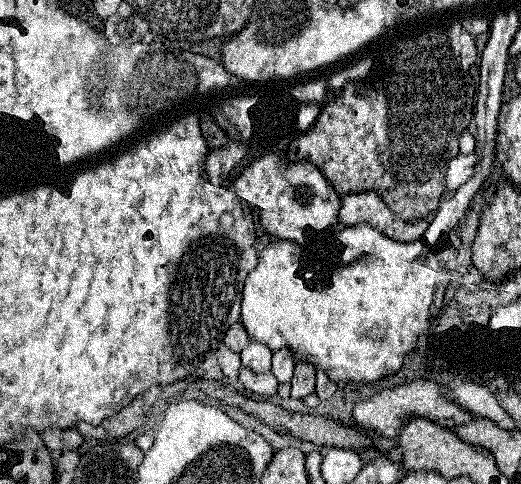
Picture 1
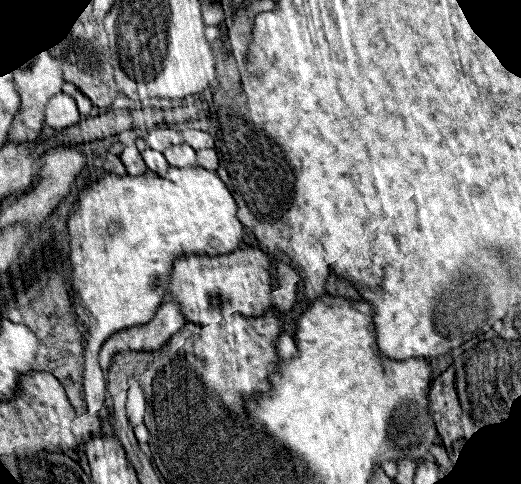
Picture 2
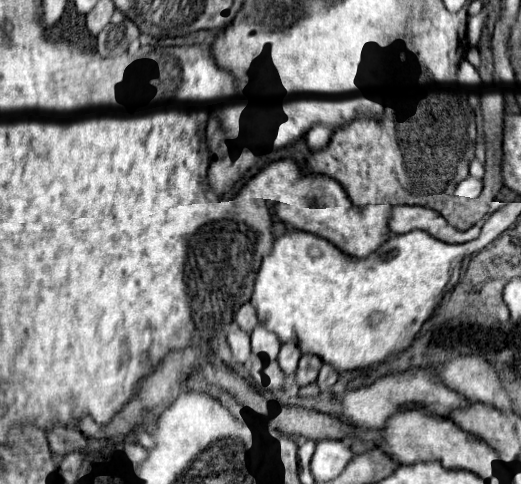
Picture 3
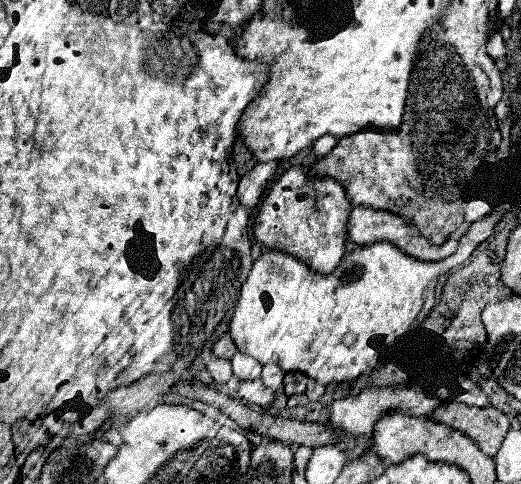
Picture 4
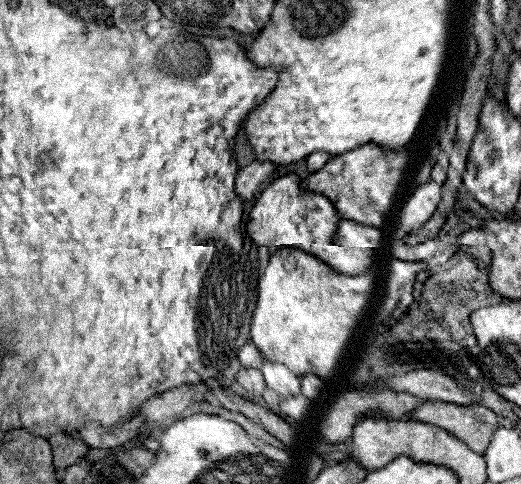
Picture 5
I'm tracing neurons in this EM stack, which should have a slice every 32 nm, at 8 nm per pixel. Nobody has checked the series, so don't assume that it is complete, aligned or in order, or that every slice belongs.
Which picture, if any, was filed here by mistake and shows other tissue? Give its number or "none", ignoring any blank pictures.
none

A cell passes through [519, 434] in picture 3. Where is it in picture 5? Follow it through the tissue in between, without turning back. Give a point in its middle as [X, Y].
[472, 424]

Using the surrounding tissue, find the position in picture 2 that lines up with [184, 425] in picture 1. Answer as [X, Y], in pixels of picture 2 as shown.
[192, 69]

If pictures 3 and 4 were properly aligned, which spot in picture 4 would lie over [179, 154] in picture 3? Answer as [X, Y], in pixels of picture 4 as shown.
[210, 178]

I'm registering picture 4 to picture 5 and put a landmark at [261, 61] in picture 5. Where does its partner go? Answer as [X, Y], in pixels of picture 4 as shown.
[252, 53]

